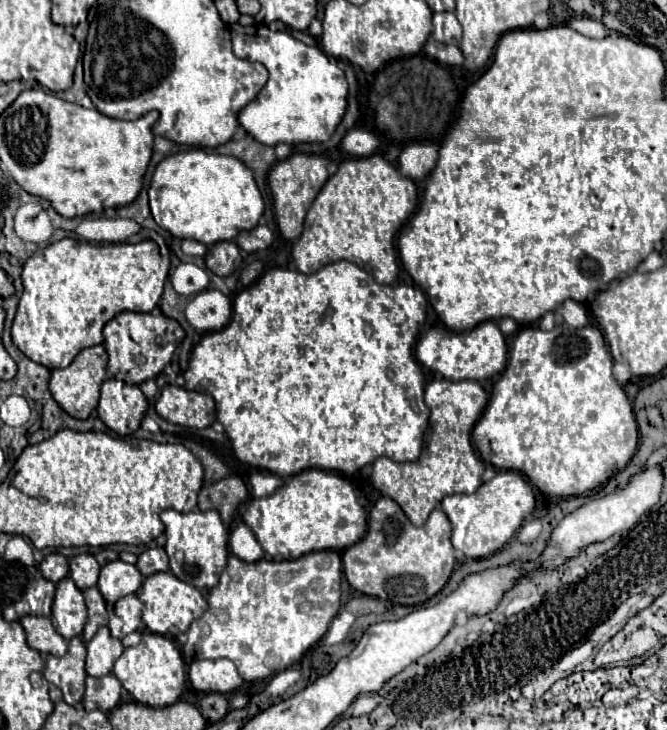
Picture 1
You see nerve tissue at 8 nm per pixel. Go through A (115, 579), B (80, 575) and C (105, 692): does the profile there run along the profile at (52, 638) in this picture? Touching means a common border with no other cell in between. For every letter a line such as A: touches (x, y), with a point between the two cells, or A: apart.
A: apart
B: apart
C: apart

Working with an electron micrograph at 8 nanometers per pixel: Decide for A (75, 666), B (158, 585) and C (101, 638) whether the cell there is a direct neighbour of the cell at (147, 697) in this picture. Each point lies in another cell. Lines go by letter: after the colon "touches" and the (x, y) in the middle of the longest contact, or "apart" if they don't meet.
A: apart
B: touches (160, 634)
C: touches (116, 660)

